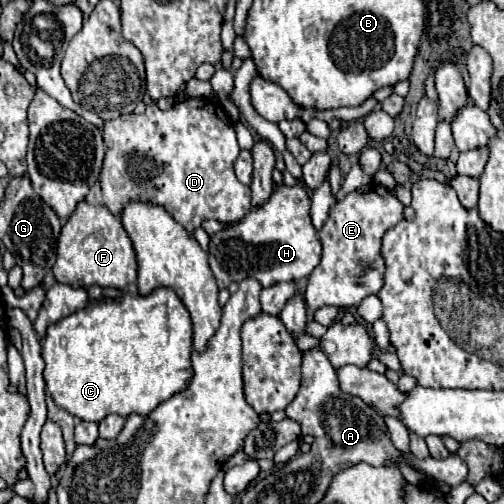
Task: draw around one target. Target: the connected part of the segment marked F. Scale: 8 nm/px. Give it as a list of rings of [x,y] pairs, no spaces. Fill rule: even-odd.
[[[82,200],[74,214],[68,218],[68,222],[62,226],[60,238],[58,238],[58,248],[56,248],[56,264],[54,264],[54,278],[62,284],[68,284],[72,288],[88,288],[92,284],[98,286],[112,286],[118,290],[124,290],[132,284],[136,284],[136,252],[132,246],[130,236],[126,234],[122,222],[118,216],[114,216],[106,206],[100,204],[88,204],[86,200]]]

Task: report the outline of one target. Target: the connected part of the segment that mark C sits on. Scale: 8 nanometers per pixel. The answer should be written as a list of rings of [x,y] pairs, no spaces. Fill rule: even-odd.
[[[156,288],[150,294],[142,296],[132,296],[128,292],[122,292],[120,298],[106,298],[106,300],[96,300],[86,304],[82,310],[78,310],[76,314],[62,318],[56,324],[48,326],[48,334],[42,340],[42,358],[46,362],[46,370],[44,370],[44,380],[46,380],[46,388],[50,392],[50,396],[56,400],[56,404],[60,404],[64,410],[72,412],[72,416],[78,416],[86,422],[100,422],[104,416],[108,414],[118,414],[118,416],[130,416],[130,414],[140,414],[140,416],[148,416],[148,412],[152,412],[160,402],[168,400],[170,396],[188,390],[190,386],[190,378],[192,378],[192,362],[190,362],[190,352],[192,352],[192,320],[190,314],[186,310],[186,306],[182,304],[182,300],[178,298],[178,294],[172,288]]]

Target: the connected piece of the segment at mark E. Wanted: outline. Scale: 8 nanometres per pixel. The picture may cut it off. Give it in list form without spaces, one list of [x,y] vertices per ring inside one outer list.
[[[376,182],[362,186],[330,208],[330,218],[318,232],[318,238],[322,242],[322,260],[308,276],[304,290],[308,314],[316,312],[322,306],[356,308],[364,300],[364,296],[376,294],[382,288],[382,236],[388,228],[396,226],[404,218],[402,212],[404,206],[398,202],[398,198]]]

